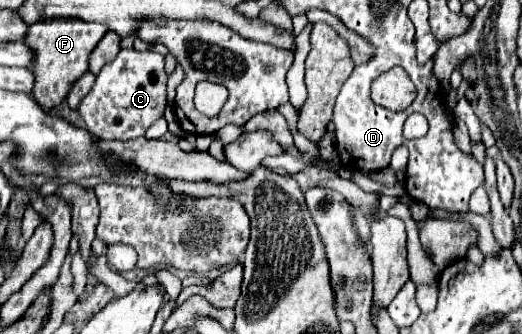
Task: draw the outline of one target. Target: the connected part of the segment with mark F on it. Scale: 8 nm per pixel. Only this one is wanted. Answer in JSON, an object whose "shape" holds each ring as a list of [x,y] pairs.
{"shape":[[[50,19],[28,27],[22,43],[34,49],[34,65],[30,65],[30,71],[34,73],[34,89],[30,95],[38,99],[42,109],[52,111],[66,99],[70,85],[74,85],[74,81],[78,81],[78,77],[88,71],[88,57],[106,31],[106,25],[84,23],[78,19]]]}

